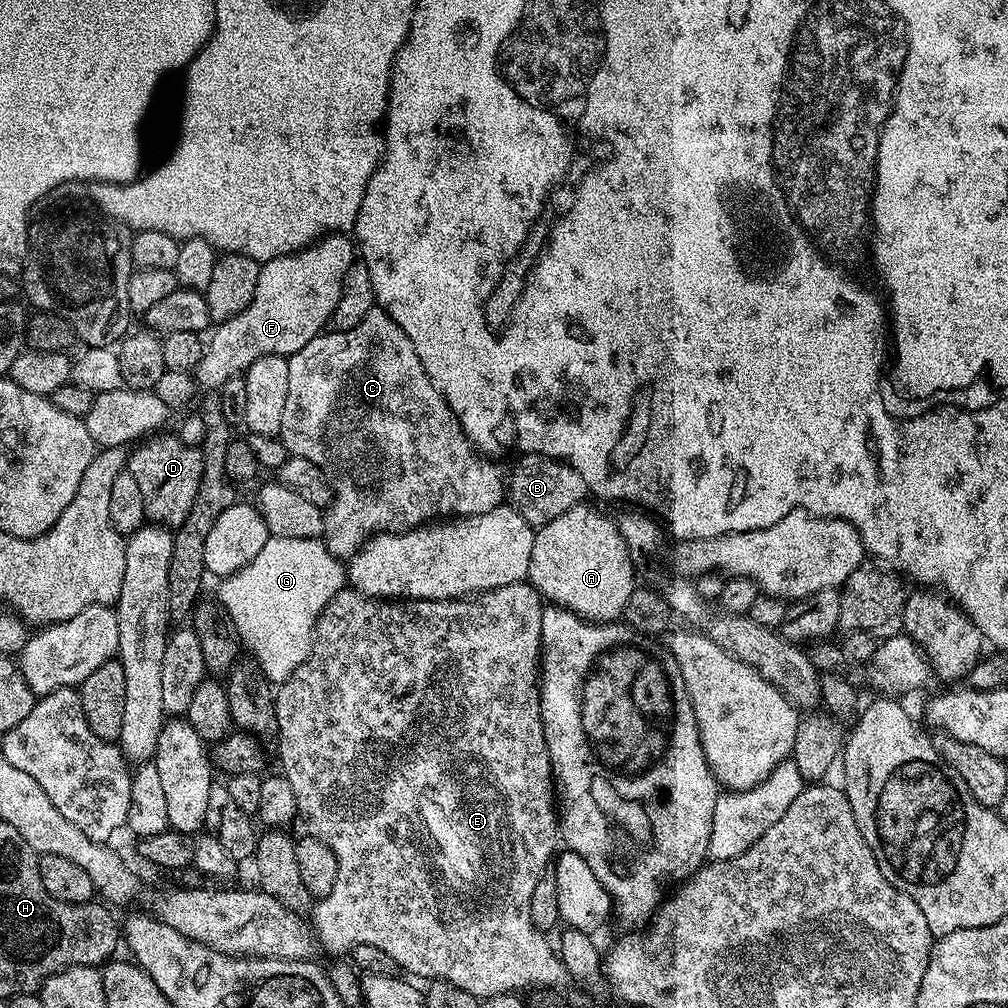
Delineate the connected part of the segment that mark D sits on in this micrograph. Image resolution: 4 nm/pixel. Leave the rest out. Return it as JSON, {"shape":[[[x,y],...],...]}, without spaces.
{"shape":[[[153,434],[128,452],[126,471],[138,481],[142,493],[144,515],[153,525],[178,529],[190,514],[198,486],[202,480],[203,454],[196,446],[188,446],[176,434]]]}

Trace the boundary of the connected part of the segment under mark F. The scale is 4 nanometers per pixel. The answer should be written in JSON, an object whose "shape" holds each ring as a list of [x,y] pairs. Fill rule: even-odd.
{"shape":[[[329,234],[298,252],[263,261],[254,302],[211,329],[212,337],[207,337],[200,365],[194,370],[197,385],[204,390],[219,390],[226,378],[247,372],[258,358],[287,358],[302,350],[306,342],[329,327],[340,301],[344,276],[357,256],[357,249],[347,235]]]}

